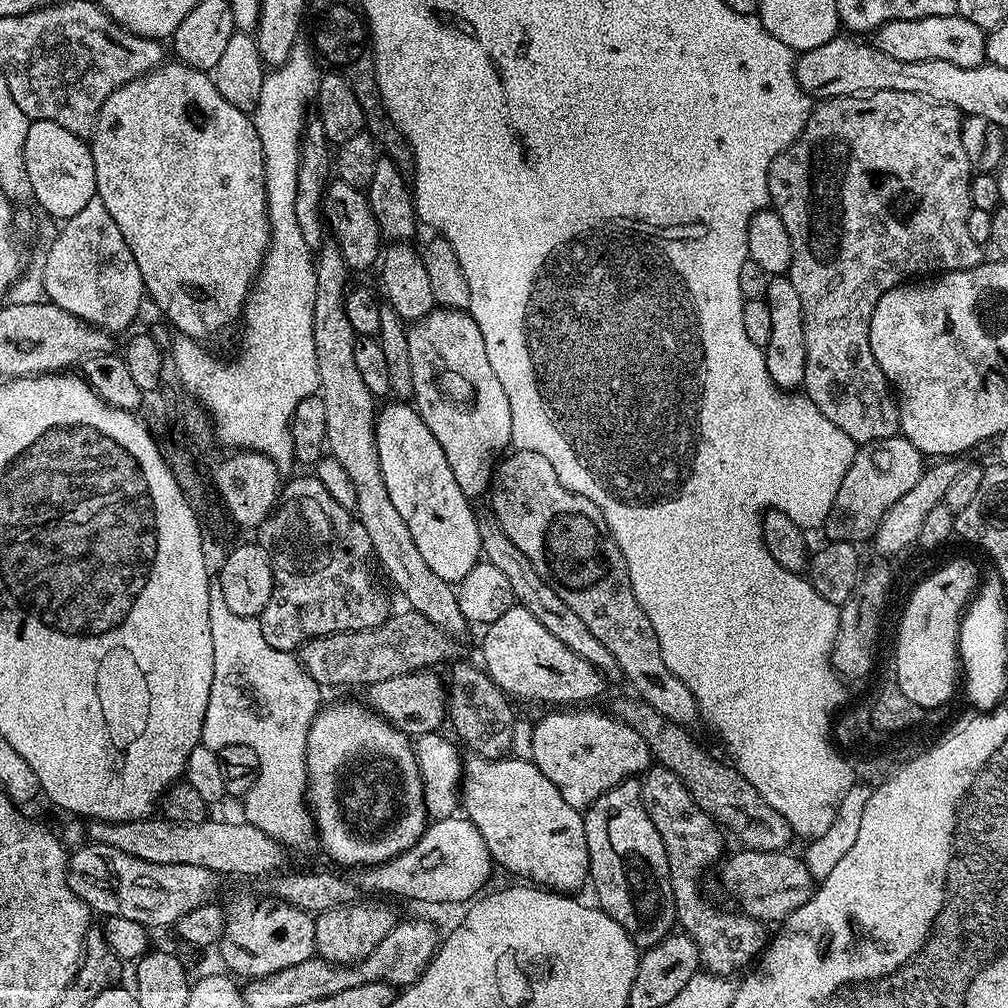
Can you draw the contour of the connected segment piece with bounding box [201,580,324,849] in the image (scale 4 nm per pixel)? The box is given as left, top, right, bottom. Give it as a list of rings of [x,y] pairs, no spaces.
[[[219,580],[209,581],[210,634],[214,647],[214,677],[210,686],[210,702],[207,703],[203,719],[201,743],[212,751],[224,746],[250,746],[258,757],[259,774],[255,786],[242,798],[243,821],[262,830],[283,847],[315,847],[318,842],[315,821],[308,811],[306,802],[308,768],[305,766],[305,744],[313,718],[320,711],[323,702],[321,685],[305,672],[299,659],[290,652],[274,649],[262,635],[257,617],[240,616],[231,613],[223,597]]]

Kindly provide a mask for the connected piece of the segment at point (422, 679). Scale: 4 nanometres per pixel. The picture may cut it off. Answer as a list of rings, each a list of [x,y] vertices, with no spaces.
[[[421,670],[398,678],[386,678],[386,682],[374,682],[363,689],[363,699],[373,712],[410,738],[427,732],[440,732],[440,723],[446,720],[446,688],[436,674],[432,670]]]

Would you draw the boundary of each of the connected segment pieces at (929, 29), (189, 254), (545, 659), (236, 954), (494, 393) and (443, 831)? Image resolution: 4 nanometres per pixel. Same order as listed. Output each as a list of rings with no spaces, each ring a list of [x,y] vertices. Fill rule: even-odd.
[[[957,15],[891,20],[876,29],[874,43],[882,50],[882,54],[890,54],[890,58],[898,58],[898,62],[937,60],[973,68],[986,60],[985,29],[974,26],[974,22],[966,22],[966,18]]]
[[[168,62],[163,66],[139,76],[137,80],[126,82],[106,102],[102,102],[100,113],[96,119],[96,128],[90,137],[90,147],[94,158],[94,178],[96,179],[96,195],[110,210],[110,218],[118,222],[118,230],[122,230],[122,238],[126,238],[126,246],[130,246],[130,254],[134,254],[134,262],[138,262],[138,270],[144,279],[144,290],[149,301],[153,300],[164,311],[164,316],[179,335],[189,336],[192,340],[208,342],[211,336],[224,332],[232,323],[241,319],[244,303],[256,276],[264,264],[264,256],[268,252],[268,244],[272,240],[270,222],[266,208],[266,170],[262,141],[258,139],[258,130],[253,126],[249,113],[238,110],[238,106],[230,106],[222,94],[218,94],[218,86],[214,86],[211,75],[192,68],[189,64]]]
[[[513,606],[506,610],[497,621],[487,625],[483,632],[482,667],[488,673],[488,677],[502,689],[505,696],[513,701],[541,700],[544,704],[552,704],[548,706],[580,706],[585,702],[592,702],[595,696],[603,694],[606,680],[600,675],[600,671],[590,666],[586,658],[578,658],[578,654],[574,654],[570,646],[562,646],[562,642],[558,642],[558,638],[554,638],[554,634],[550,634],[550,630],[546,630],[546,626],[542,626],[542,622],[538,622],[538,618],[530,614],[530,610]]]
[[[240,896],[226,904],[224,914],[224,936],[220,939],[218,951],[224,959],[224,964],[233,977],[244,976],[248,980],[257,980],[260,976],[269,976],[288,966],[298,966],[298,962],[306,962],[317,955],[316,951],[316,921],[313,913],[304,912],[285,900],[256,901],[252,896]]]
[[[434,310],[407,329],[414,407],[438,438],[462,494],[477,498],[492,487],[492,473],[512,442],[510,398],[490,370],[482,330],[467,311]]]
[[[454,815],[433,821],[425,828],[422,838],[402,855],[398,855],[386,863],[359,867],[355,871],[357,874],[354,875],[354,882],[363,893],[364,891],[380,894],[392,893],[426,904],[456,904],[458,902],[466,904],[484,890],[482,888],[487,882],[492,868],[494,869],[494,862],[478,828],[467,817]]]

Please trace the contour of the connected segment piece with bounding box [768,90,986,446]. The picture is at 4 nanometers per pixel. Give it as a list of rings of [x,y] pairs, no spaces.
[[[882,90],[859,96],[836,96],[833,100],[819,101],[813,107],[802,134],[798,134],[796,141],[786,150],[782,150],[778,158],[774,158],[768,171],[768,198],[771,207],[786,225],[786,234],[790,234],[792,261],[786,275],[794,282],[794,290],[798,290],[798,299],[802,302],[802,318],[806,334],[806,374],[802,392],[814,402],[814,406],[818,406],[818,410],[822,410],[828,421],[838,426],[858,446],[897,435],[900,429],[900,409],[894,399],[893,389],[870,350],[870,318],[874,314],[874,306],[878,306],[878,298],[888,294],[888,291],[896,285],[911,281],[913,278],[976,268],[986,260],[985,249],[978,242],[974,242],[974,238],[970,238],[970,229],[966,226],[966,218],[970,218],[972,209],[970,186],[974,169],[966,154],[966,146],[962,144],[963,129],[962,113],[959,108],[949,104],[939,104],[926,96],[920,96],[917,92]]]

